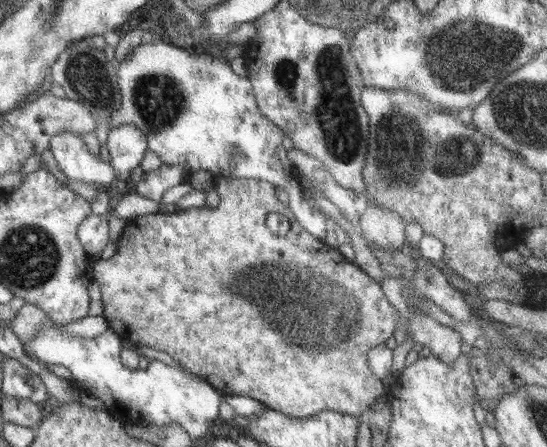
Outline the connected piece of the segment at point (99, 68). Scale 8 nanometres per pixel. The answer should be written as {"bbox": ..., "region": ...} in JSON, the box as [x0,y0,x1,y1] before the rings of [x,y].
{"bbox":[52,39,121,145],"region":[[[88,39],[74,42],[52,67],[52,74],[54,84],[62,86],[70,100],[84,104],[93,113],[97,122],[94,134],[102,145],[107,142],[110,113],[120,108],[121,90],[118,83],[117,64],[109,62],[104,52],[100,56],[100,52],[102,50],[96,50]]]}

